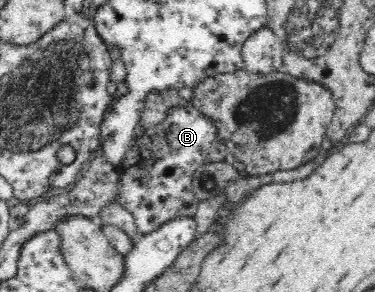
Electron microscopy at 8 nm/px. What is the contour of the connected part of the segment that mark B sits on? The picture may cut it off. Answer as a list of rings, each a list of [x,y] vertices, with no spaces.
[[[183,101],[177,107],[169,109],[161,123],[145,128],[140,136],[135,135],[133,145],[126,152],[126,158],[116,166],[117,187],[113,200],[133,216],[141,235],[152,232],[171,218],[193,216],[201,201],[193,191],[193,174],[207,160],[216,138],[214,123],[191,103]]]

